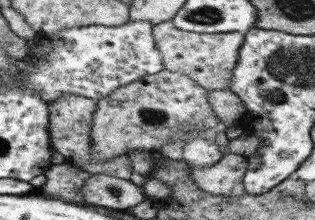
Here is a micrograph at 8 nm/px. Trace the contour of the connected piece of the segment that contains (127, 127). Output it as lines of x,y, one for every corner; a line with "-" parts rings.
161,69
159,72
151,75
145,75
144,77
139,78
135,82
131,82
127,85
119,86
115,90
111,91
108,96
104,98
99,98
95,101
95,107
93,112
93,120
91,123
91,128
89,129
89,134
91,136
91,151
89,151
89,160
91,160
90,164
104,164
105,162
109,163
110,161
117,162
121,154
126,154
128,151
132,151
133,149
145,149
146,151
157,151
159,148
165,145
167,141
169,141
169,137
173,137
173,135
177,135
177,139
179,139
179,133
181,133
181,137
183,137
183,131
185,129
189,129
189,127
201,127
201,129
217,129
220,127
220,120
215,116
215,114
211,111
209,104
206,102
206,93
209,90
205,90
205,88
201,88
199,84
195,84
193,80
189,80
187,76
183,74
179,74
177,72
169,72
169,70

